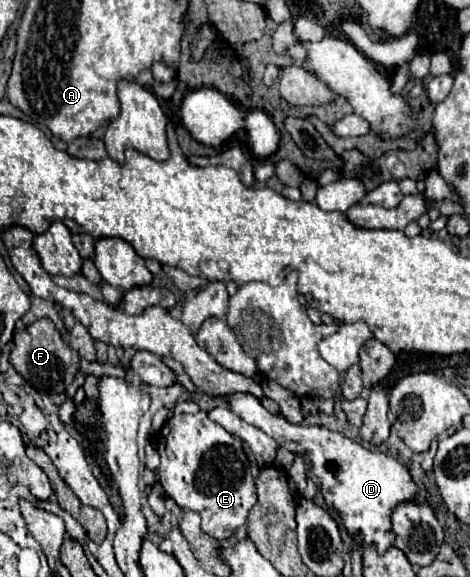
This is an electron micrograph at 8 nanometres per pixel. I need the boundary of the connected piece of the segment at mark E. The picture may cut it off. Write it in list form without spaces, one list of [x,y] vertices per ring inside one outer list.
[[[199,410],[197,414],[175,414],[169,418],[159,434],[155,436],[155,448],[161,456],[159,466],[159,482],[165,488],[165,494],[177,502],[177,506],[197,512],[201,516],[201,530],[215,540],[227,540],[235,534],[239,526],[247,522],[249,510],[257,502],[253,476],[249,472],[249,460],[243,450],[243,442],[231,436],[223,426],[211,422],[207,412]]]

